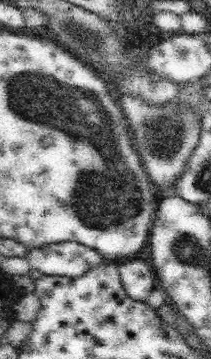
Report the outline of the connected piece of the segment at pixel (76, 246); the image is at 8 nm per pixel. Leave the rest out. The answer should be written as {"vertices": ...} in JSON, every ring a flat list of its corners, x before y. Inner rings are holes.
{"vertices":[[74,241,30,249,26,258,32,269,44,275,70,278,84,276,102,262,102,256,96,250]]}

